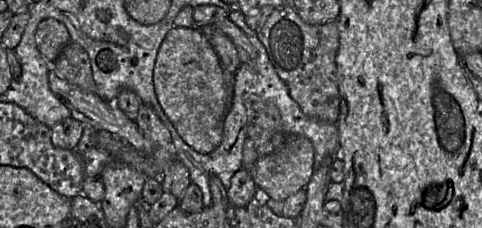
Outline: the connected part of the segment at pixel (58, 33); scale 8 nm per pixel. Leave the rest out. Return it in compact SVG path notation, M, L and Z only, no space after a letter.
M54 19L42 20L36 29L36 46L44 59L53 64L62 50L71 42L66 26Z

